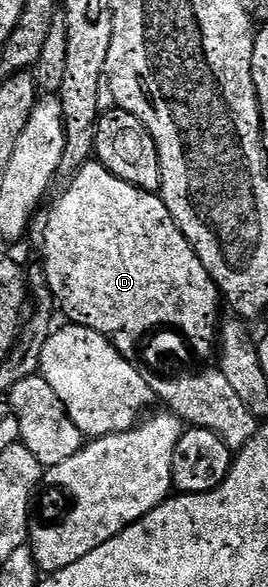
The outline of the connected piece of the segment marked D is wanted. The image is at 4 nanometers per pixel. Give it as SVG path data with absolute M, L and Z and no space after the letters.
M91 161L78 168L69 183L70 188L50 208L47 206L45 209L39 210L32 220L32 239L34 235L35 241L38 242L38 251L42 254L40 266L46 272L46 285L50 289L50 294L54 296L60 311L70 318L67 320L73 326L87 327L100 333L126 359L129 357L130 351L134 351L134 342L139 337L149 335L150 332L166 327L169 323L178 323L178 327L182 327L182 331L186 331L186 335L190 335L190 339L216 339L216 328L220 323L220 318L218 319L220 292L214 286L214 278L208 273L208 269L204 269L200 257L196 257L192 245L176 225L172 213L168 213L161 194L142 191L139 187L128 185L128 181L120 181L120 177L116 177L111 171L104 169L104 165L97 161Z

